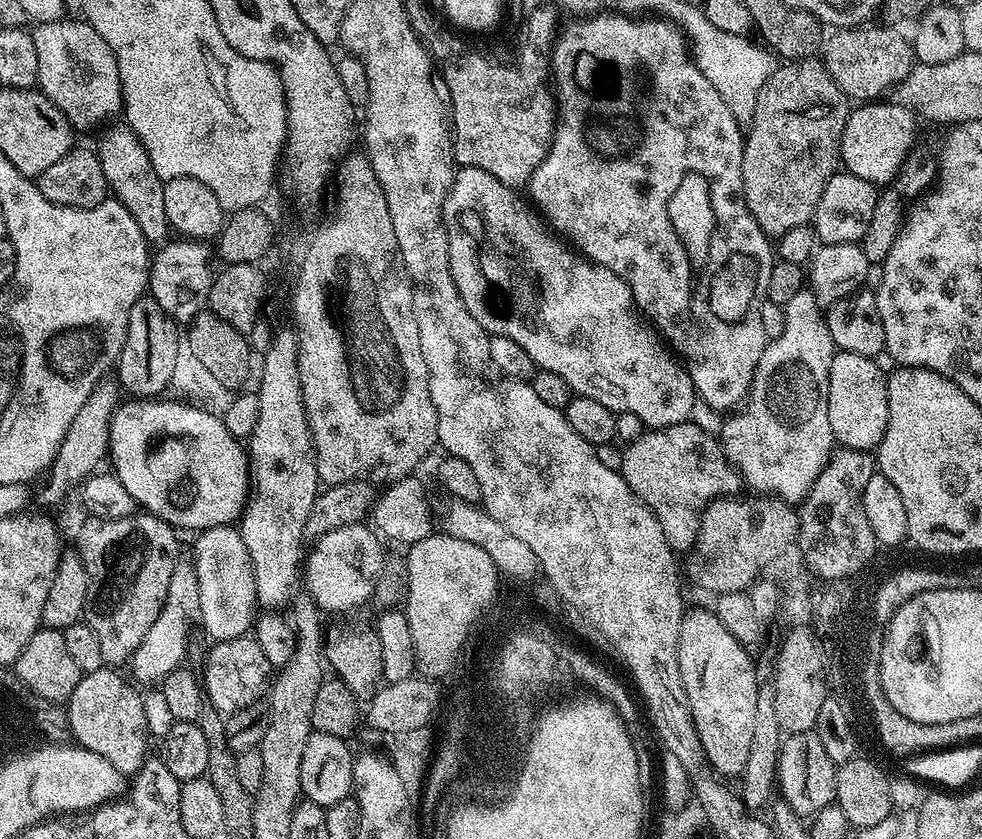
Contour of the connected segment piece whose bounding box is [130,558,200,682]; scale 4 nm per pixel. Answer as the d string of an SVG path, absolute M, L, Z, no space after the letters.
M177 559L176 565L170 574L170 590L166 590L166 602L150 630L146 630L146 638L138 646L132 656L130 669L140 680L163 681L166 674L185 663L184 651L188 648L188 627L192 624L192 616L199 613L198 574L195 572L195 563Z

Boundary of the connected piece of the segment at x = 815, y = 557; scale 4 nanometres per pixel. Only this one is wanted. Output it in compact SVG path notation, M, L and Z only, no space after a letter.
M837 447L832 456L826 462L822 474L814 482L798 508L800 518L800 548L803 567L812 576L821 576L821 581L841 576L852 572L864 563L870 551L872 551L872 539L874 530L870 530L870 522L866 522L866 514L862 510L862 490L866 490L866 482L870 482L874 471L874 460L868 452L859 452L853 448Z

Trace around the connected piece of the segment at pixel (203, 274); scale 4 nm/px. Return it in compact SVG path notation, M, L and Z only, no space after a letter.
M176 238L176 241L173 239L171 242L165 243L163 247L159 249L160 252L151 257L150 260L150 267L148 270L148 286L147 291L150 293L152 299L156 300L158 302L158 306L162 306L162 310L164 313L170 317L172 317L173 320L177 322L187 322L192 319L193 316L196 315L197 312L201 311L207 305L208 303L208 291L210 290L210 286L212 285L212 278L214 275L214 267L212 268L212 254L214 258L214 252L212 249L212 252L210 249L207 248L208 244L201 242L199 239L187 239L187 238Z

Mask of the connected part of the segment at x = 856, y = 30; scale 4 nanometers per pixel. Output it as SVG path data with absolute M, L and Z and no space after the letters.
M853 26L837 28L827 33L822 44L822 63L833 82L843 91L845 96L856 102L868 102L873 99L875 92L883 90L887 84L893 85L903 77L914 63L912 45L900 32L892 28L868 28L872 26Z

